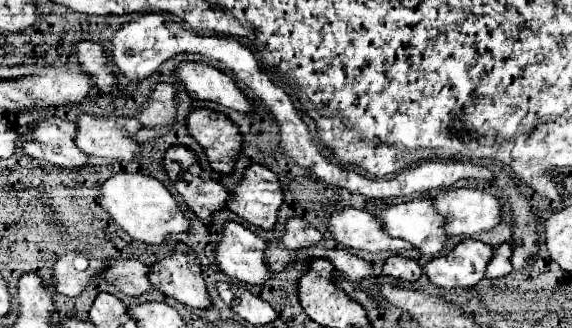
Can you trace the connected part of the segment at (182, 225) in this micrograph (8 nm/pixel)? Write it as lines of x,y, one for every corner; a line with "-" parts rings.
141,171
113,173
99,191
99,205
109,213
109,217
123,227
133,239
143,243
163,243
171,233
185,233
189,229
189,221
185,219
177,199
163,187
163,183
151,175

